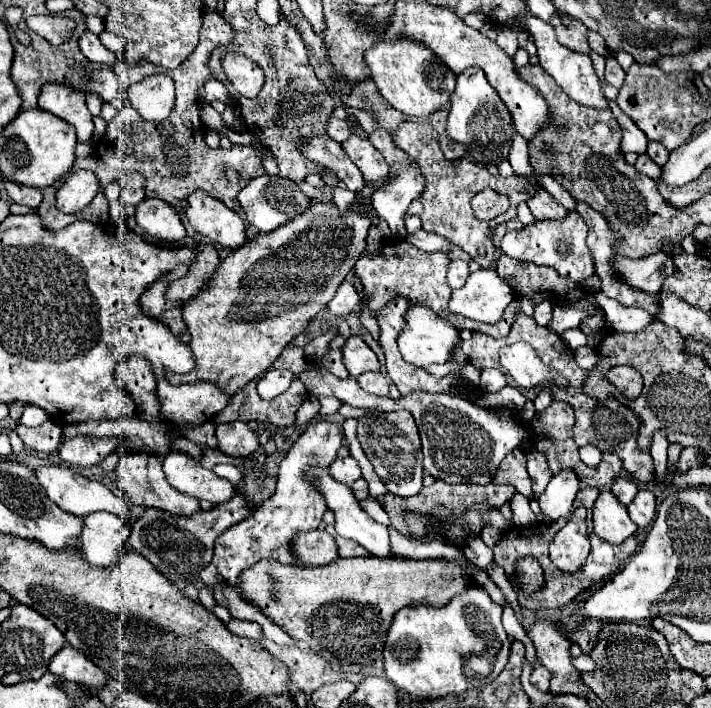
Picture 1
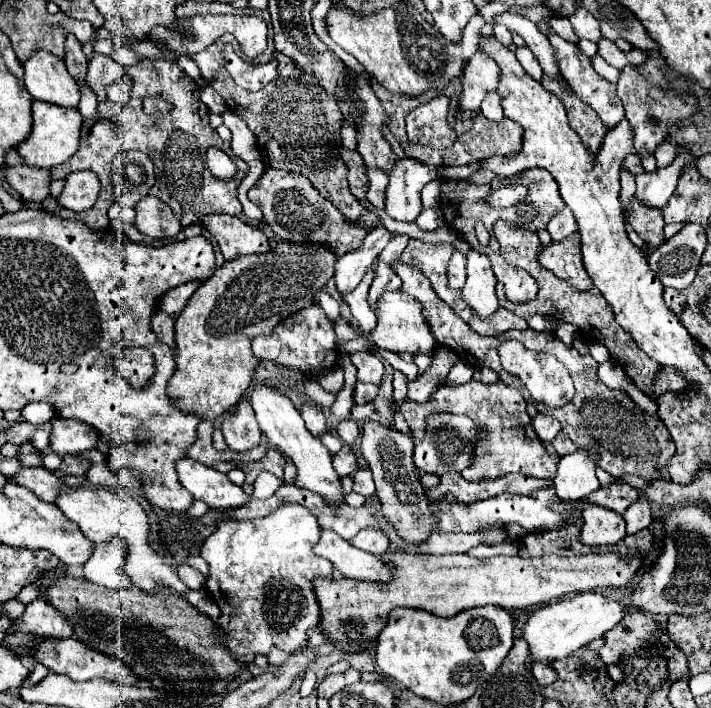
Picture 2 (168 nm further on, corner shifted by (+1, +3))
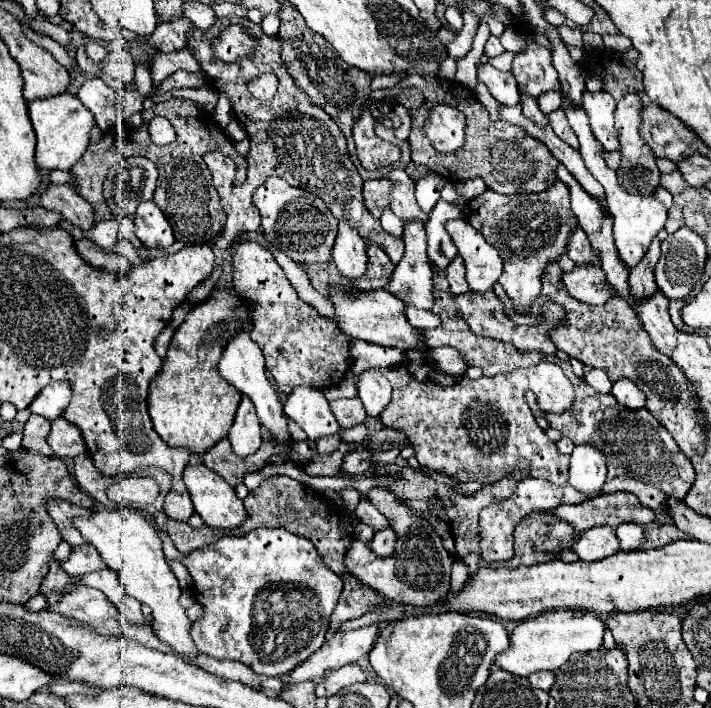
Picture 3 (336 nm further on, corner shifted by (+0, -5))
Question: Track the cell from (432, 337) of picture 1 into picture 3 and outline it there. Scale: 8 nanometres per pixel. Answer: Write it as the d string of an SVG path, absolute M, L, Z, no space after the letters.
M334 288L330 292L332 296L332 304L336 308L336 320L338 320L338 328L358 340L364 342L372 342L378 346L386 346L386 348L398 348L402 352L414 350L420 342L418 336L418 328L414 328L404 314L404 302L394 298L390 292L386 290L372 290L372 292L360 292L360 294L352 294L352 292L342 292L340 288Z

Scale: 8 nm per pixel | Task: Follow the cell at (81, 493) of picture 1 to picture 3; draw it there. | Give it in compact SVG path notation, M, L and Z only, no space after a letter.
M96 508L88 518L72 518L72 524L80 530L84 540L100 552L106 566L118 572L126 592L152 608L154 616L152 628L156 636L160 636L160 640L168 642L180 654L186 656L196 654L198 650L190 636L192 622L186 618L184 608L180 608L178 604L182 592L174 572L168 566L168 560L164 558L162 540L152 522L140 510L134 508L118 508L118 510Z

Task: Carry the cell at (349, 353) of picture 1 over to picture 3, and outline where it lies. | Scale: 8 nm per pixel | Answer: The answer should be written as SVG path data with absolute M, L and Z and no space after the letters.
M370 368L358 376L358 398L364 402L368 416L380 416L392 398L392 386L378 368Z

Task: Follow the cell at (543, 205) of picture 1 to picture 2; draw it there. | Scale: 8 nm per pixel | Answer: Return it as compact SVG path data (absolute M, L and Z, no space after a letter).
M563 208L555 218L551 218L551 222L547 224L547 230L551 234L551 238L557 242L557 240L563 240L563 238L569 238L571 234L577 232L577 222L571 214L569 208Z

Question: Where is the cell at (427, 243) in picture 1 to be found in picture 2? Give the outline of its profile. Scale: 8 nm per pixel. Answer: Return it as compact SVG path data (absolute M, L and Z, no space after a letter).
M379 228L379 236L367 236L363 238L363 244L355 250L349 250L347 254L337 258L335 266L335 286L341 294L351 292L357 288L357 284L363 280L367 268L373 264L375 256L389 244L393 234Z

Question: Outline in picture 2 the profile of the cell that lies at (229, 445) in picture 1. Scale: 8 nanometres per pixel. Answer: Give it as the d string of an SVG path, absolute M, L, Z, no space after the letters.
M241 400L235 410L223 418L221 430L227 446L235 452L245 452L259 444L261 430L255 422L255 412L251 410L249 400Z

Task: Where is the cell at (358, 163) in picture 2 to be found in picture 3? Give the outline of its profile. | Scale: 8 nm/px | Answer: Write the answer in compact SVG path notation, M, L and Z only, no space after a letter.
M376 178L376 180L366 180L364 182L364 190L362 190L364 204L374 218L380 218L384 206L388 206L390 190L392 190L392 182L388 182L388 180L378 180Z

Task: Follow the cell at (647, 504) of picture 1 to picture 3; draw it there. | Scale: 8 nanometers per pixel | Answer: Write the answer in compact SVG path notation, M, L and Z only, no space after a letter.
M624 524L616 528L616 536L620 538L620 550L640 550L646 542L644 536L644 526L640 524Z

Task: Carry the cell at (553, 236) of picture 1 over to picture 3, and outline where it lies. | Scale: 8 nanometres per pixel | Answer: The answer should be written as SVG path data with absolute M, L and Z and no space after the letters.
M590 262L578 264L572 272L562 272L562 284L572 298L584 304L604 304L612 298L612 294L604 290L604 272Z

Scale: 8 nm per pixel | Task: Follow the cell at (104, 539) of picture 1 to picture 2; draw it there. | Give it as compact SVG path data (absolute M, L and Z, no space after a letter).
M113 538L107 544L95 544L93 556L83 566L83 578L111 590L131 588L133 584L125 574L125 562L127 548L121 538Z

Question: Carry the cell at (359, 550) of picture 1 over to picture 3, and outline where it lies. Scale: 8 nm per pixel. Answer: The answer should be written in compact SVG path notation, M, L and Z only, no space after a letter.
M386 528L386 530L378 530L374 534L374 538L366 544L374 554L378 554L380 558L384 556L392 556L394 554L394 542L396 542L396 536L394 536L394 530L392 528Z

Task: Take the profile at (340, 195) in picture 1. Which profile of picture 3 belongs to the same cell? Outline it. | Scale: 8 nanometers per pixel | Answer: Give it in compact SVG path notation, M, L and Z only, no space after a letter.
M422 220L404 224L406 252L392 272L388 290L406 304L432 308L432 266L426 256L426 232Z

